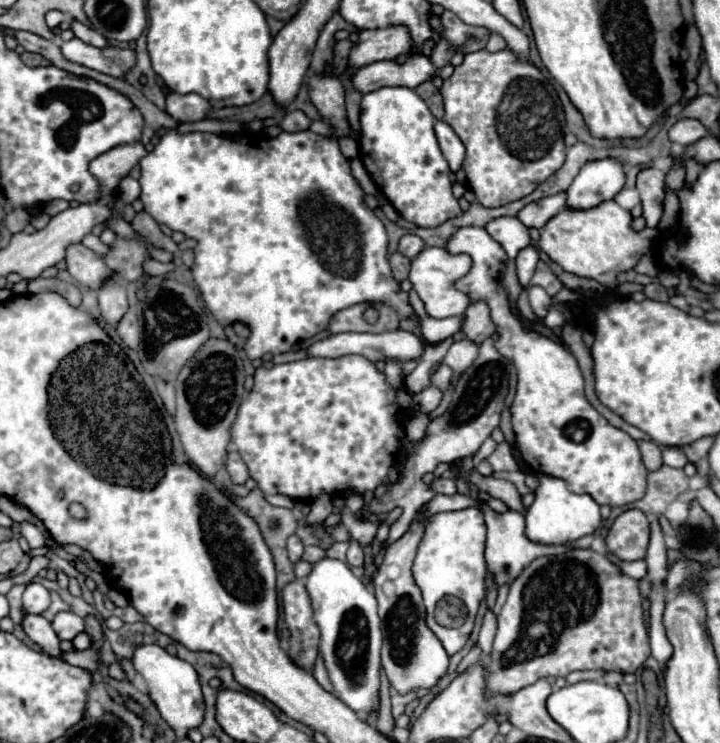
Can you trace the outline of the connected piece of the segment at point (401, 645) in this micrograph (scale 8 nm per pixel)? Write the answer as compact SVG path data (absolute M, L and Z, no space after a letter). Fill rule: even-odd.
M428 516L424 520L414 520L408 532L388 546L386 558L374 576L374 594L378 600L378 616L382 620L382 666L390 684L406 694L412 688L432 688L448 668L448 654L444 652L440 640L430 632L424 622L426 610L422 604L422 596L412 578L412 562L418 550L418 544L424 538Z

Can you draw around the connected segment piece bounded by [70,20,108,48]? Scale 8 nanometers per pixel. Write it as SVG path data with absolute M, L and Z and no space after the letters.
M72 22L70 24L70 30L74 32L74 36L78 38L78 40L82 40L82 42L86 42L86 44L92 44L92 46L98 46L98 48L104 48L104 46L108 46L108 40L102 36L102 34L98 34L94 28L90 28L90 26L86 26L86 24L82 24L82 22Z

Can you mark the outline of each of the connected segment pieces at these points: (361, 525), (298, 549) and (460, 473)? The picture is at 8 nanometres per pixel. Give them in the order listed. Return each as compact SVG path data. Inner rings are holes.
M344 508L344 512L342 512L342 524L348 530L350 540L356 540L362 548L372 544L372 540L376 536L376 530L378 530L378 524L356 520L348 508Z
M292 534L292 536L288 538L288 556L290 556L290 562L298 562L300 556L302 556L302 552L304 552L302 542L298 540L298 536Z
M452 464L450 468L452 468L452 472L454 472L454 478L462 478L462 480L474 484L480 492L486 492L488 496L502 500L510 510L516 510L516 512L520 510L520 512L524 512L522 502L520 502L520 494L516 492L514 484L510 484L510 482L506 482L506 480L492 478L492 476L482 476L482 474L476 472L476 470L466 472L460 464Z

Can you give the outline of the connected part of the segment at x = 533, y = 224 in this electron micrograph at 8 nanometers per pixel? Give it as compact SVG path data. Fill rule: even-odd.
M558 192L554 196L526 204L518 212L518 220L526 228L542 228L546 224L546 220L550 220L550 216L558 214L564 206L566 206L566 192Z

